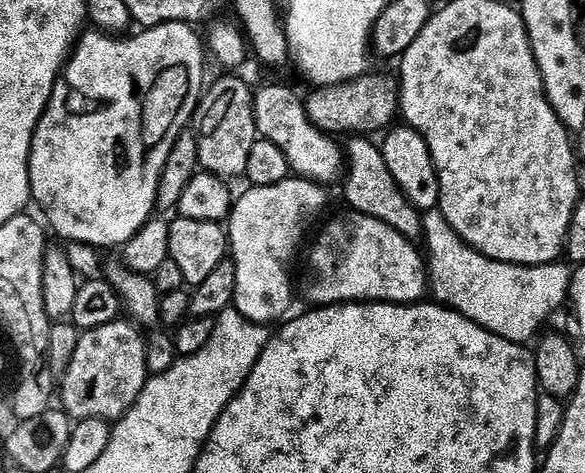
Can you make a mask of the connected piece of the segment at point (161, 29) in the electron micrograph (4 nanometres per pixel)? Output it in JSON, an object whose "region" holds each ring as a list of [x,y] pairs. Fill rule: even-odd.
{"region":[[[190,22],[186,23],[162,23],[159,27],[149,27],[140,30],[138,33],[140,35],[135,35],[132,39],[123,39],[127,37],[116,37],[111,33],[104,33],[99,29],[91,29],[88,35],[80,34],[78,36],[77,42],[74,44],[73,50],[70,52],[69,58],[64,62],[63,70],[60,71],[58,79],[55,81],[55,88],[51,90],[51,96],[47,102],[47,108],[43,111],[42,117],[39,119],[39,123],[35,127],[35,136],[31,141],[31,156],[27,162],[27,169],[29,171],[29,181],[31,182],[31,197],[32,200],[37,204],[39,202],[39,207],[41,210],[47,214],[46,222],[49,224],[51,222],[51,227],[56,231],[57,234],[63,238],[63,241],[70,241],[72,243],[87,243],[88,246],[94,247],[96,249],[102,249],[102,247],[115,247],[115,249],[122,248],[123,244],[128,243],[135,234],[141,230],[147,223],[147,220],[152,218],[153,211],[157,205],[157,200],[159,197],[159,178],[162,177],[163,171],[167,168],[167,162],[171,156],[171,147],[177,141],[177,137],[182,131],[188,130],[189,124],[192,122],[195,109],[199,105],[200,98],[205,90],[205,82],[203,83],[203,55],[205,59],[205,43],[199,35],[194,31],[192,24]]]}

